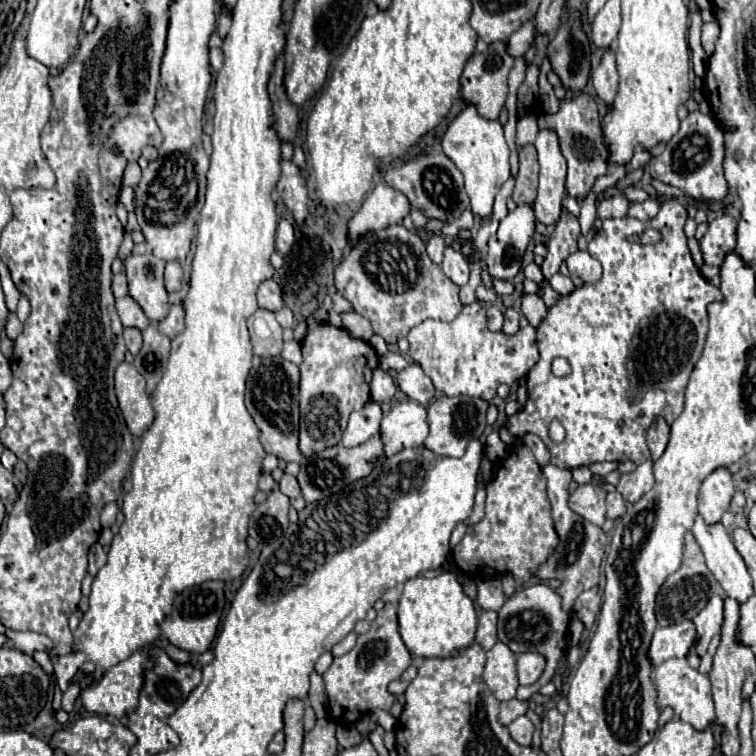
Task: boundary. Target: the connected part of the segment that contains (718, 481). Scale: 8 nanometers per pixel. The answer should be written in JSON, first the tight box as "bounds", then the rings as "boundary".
{"bounds":[698,467,734,525],"boundary":[[[724,467],[716,469],[704,479],[698,495],[698,513],[708,525],[714,525],[722,519],[722,515],[728,511],[734,491],[732,475]]]}

